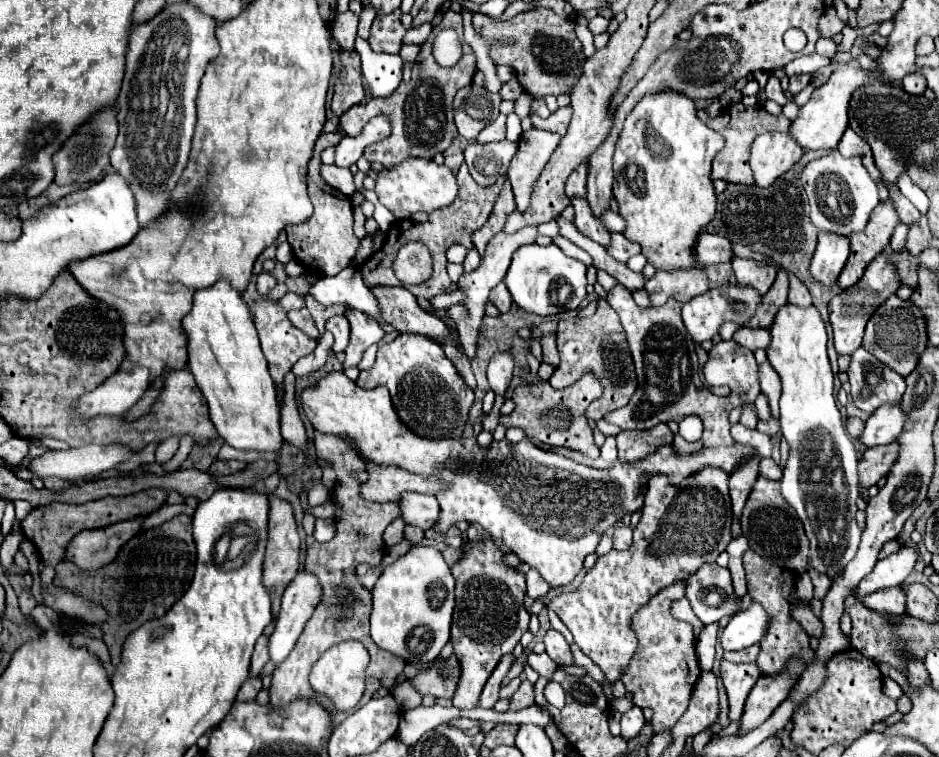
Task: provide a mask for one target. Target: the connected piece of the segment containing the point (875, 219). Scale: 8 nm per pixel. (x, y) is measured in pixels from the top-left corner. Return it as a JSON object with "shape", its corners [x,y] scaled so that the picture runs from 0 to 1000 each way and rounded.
{"shape":[[[944,264],[939,269],[933,272],[933,277],[929,280],[922,301],[918,306],[909,306],[905,309],[907,325],[905,325],[905,341],[892,367],[892,378],[897,380],[905,380],[909,378],[922,351],[946,328],[948,322],[948,312],[952,309],[952,299],[958,296],[958,285],[954,283],[954,275],[950,272],[950,264]]]}

